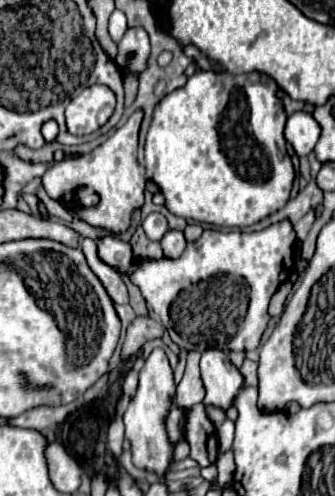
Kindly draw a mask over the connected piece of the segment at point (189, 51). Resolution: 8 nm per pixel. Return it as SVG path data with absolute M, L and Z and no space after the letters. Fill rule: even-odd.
M186 45L186 47L184 47L184 53L186 53L186 55L190 55L192 59L196 59L196 61L198 61L198 65L200 65L202 69L210 69L210 67L212 67L212 65L210 65L210 61L206 59L206 55L204 55L202 51L198 51L194 45Z

